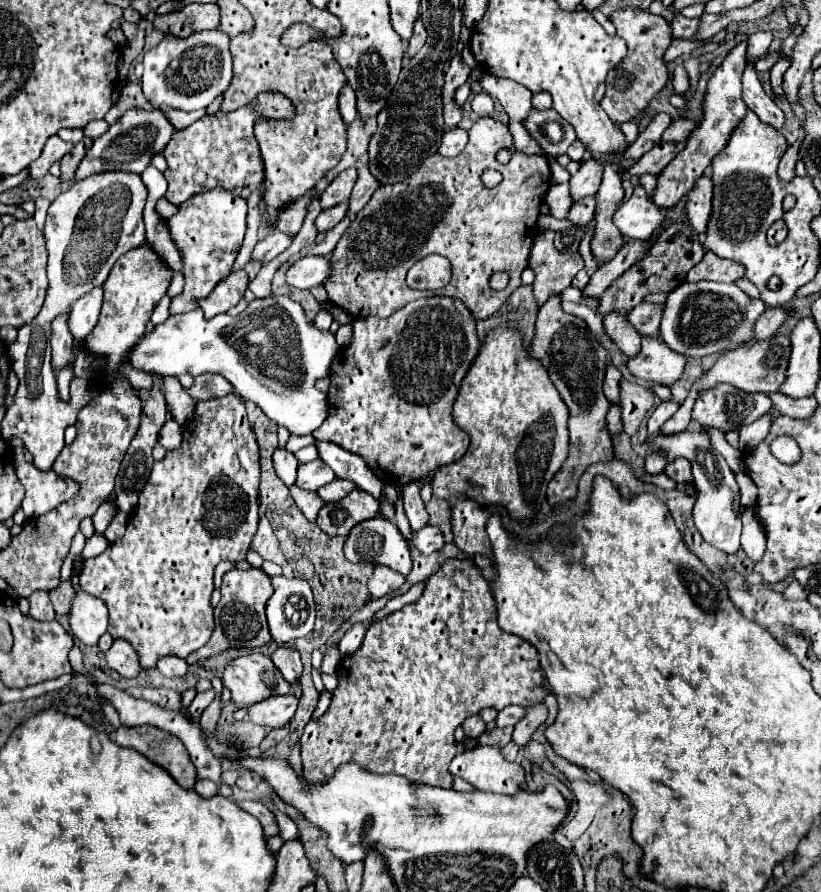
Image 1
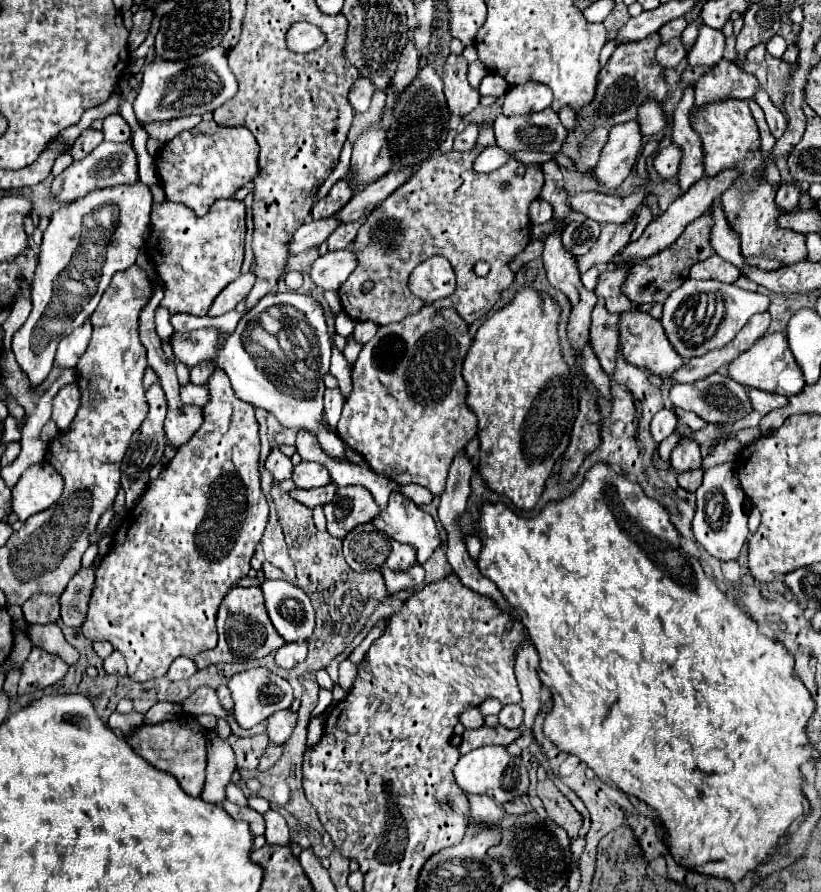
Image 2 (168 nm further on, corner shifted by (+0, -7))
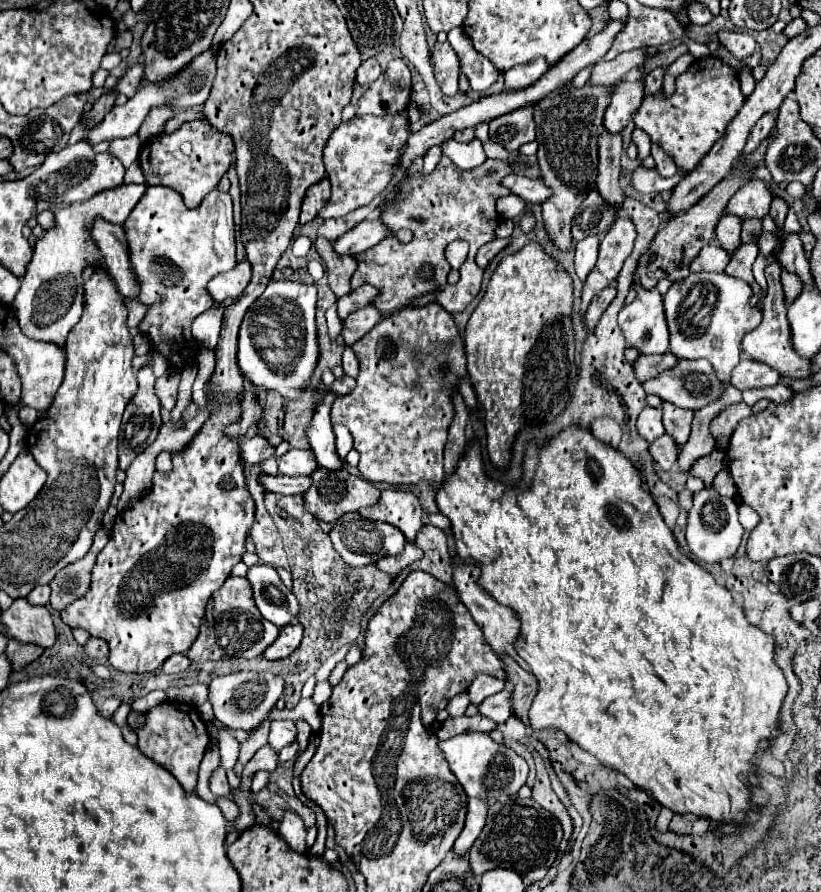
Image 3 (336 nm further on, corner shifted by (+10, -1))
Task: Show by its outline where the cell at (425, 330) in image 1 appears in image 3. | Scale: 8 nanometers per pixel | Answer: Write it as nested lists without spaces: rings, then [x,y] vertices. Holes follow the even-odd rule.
[[[428,304],[426,308],[404,308],[402,312],[396,312],[392,318],[378,322],[352,346],[360,360],[360,376],[356,378],[356,388],[350,394],[334,400],[332,424],[344,424],[350,428],[354,448],[360,454],[358,470],[368,482],[408,486],[420,480],[440,484],[446,478],[442,452],[448,426],[454,418],[452,390],[448,382],[456,384],[460,376],[466,376],[466,354],[462,350],[462,340],[456,334],[452,316],[440,304]]]

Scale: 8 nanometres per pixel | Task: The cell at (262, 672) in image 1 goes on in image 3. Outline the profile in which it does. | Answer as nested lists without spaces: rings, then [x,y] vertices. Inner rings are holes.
[[[234,672],[228,676],[218,676],[208,684],[208,702],[214,708],[214,716],[228,730],[242,730],[252,734],[274,708],[284,692],[284,680],[272,672]]]

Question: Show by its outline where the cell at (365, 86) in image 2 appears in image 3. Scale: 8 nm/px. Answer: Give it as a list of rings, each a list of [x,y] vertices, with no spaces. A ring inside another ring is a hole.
[[[370,58],[370,60],[362,62],[362,66],[358,68],[356,84],[372,84],[380,74],[382,74],[382,68],[380,68],[378,60],[376,58]]]

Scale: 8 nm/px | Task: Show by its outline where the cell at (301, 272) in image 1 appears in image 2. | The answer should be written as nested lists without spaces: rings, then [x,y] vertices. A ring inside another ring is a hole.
[[[350,250],[328,252],[310,266],[310,280],[322,290],[338,290],[356,268],[356,258]]]

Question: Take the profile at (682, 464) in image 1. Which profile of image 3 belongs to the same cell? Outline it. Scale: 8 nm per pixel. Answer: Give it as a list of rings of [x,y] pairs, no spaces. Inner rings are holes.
[[[662,402],[662,410],[664,410],[664,428],[666,432],[678,442],[678,446],[682,448],[682,444],[688,440],[690,436],[690,424],[692,424],[692,410],[682,410],[670,402]]]

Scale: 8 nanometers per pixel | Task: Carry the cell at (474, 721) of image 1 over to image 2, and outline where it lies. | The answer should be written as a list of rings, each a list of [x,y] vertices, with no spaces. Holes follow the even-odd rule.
[[[468,708],[462,716],[460,716],[460,722],[466,730],[476,730],[480,726],[484,726],[484,716],[480,714],[478,708]]]

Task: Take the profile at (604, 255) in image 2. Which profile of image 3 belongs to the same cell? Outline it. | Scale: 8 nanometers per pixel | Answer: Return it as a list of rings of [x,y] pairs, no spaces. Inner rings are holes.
[[[602,130],[598,138],[598,180],[596,190],[602,194],[602,198],[614,206],[622,206],[624,192],[618,186],[620,176],[620,152],[622,152],[622,136],[610,134],[608,130]]]

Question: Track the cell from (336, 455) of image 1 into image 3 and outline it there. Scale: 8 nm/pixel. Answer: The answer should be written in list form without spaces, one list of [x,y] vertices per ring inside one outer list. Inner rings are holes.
[[[272,280],[264,290],[264,294],[254,302],[254,306],[250,306],[240,326],[238,366],[254,386],[276,390],[282,394],[282,398],[288,400],[300,398],[300,392],[310,384],[312,370],[318,362],[314,312],[316,312],[316,286],[292,280],[280,280],[280,282]],[[262,314],[278,314],[280,316],[278,326],[264,328],[260,322],[256,322],[256,316]]]

